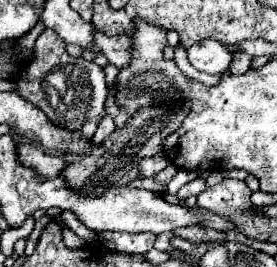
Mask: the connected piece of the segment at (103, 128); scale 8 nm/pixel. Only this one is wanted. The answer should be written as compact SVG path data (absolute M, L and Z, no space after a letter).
M104 116L104 118L100 120L100 124L98 124L98 130L96 130L94 138L92 138L92 144L94 144L94 146L102 146L102 142L104 142L114 130L116 130L116 126L114 126L114 122L112 122L112 116Z

